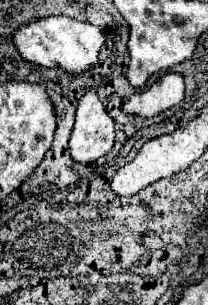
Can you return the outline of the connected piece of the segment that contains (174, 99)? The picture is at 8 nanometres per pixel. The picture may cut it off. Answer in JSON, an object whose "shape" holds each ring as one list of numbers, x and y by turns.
{"shape":[[177,72,163,74,157,82,151,84,149,90,141,94,133,94,123,110,127,114,137,114,137,116,157,116,163,110,175,106,185,98,185,76]]}

